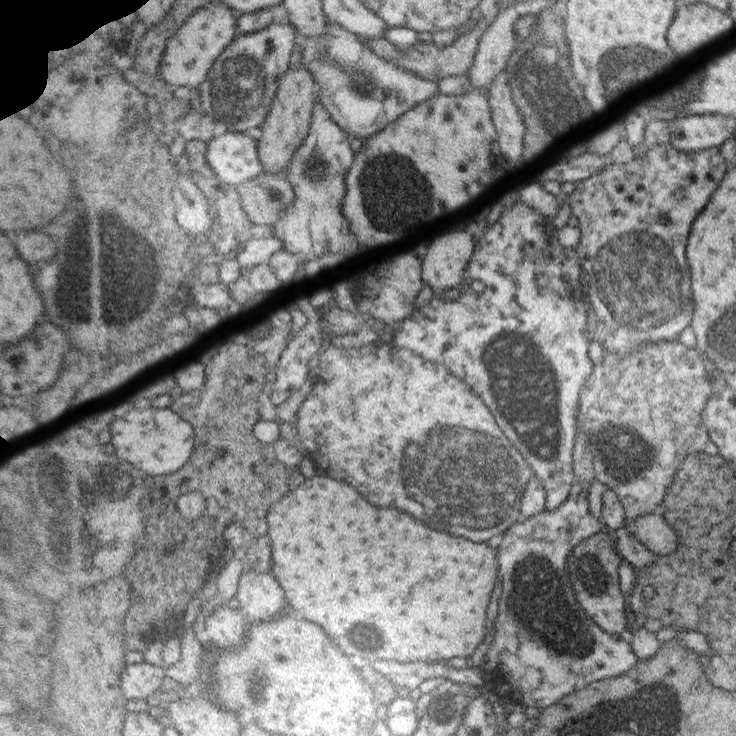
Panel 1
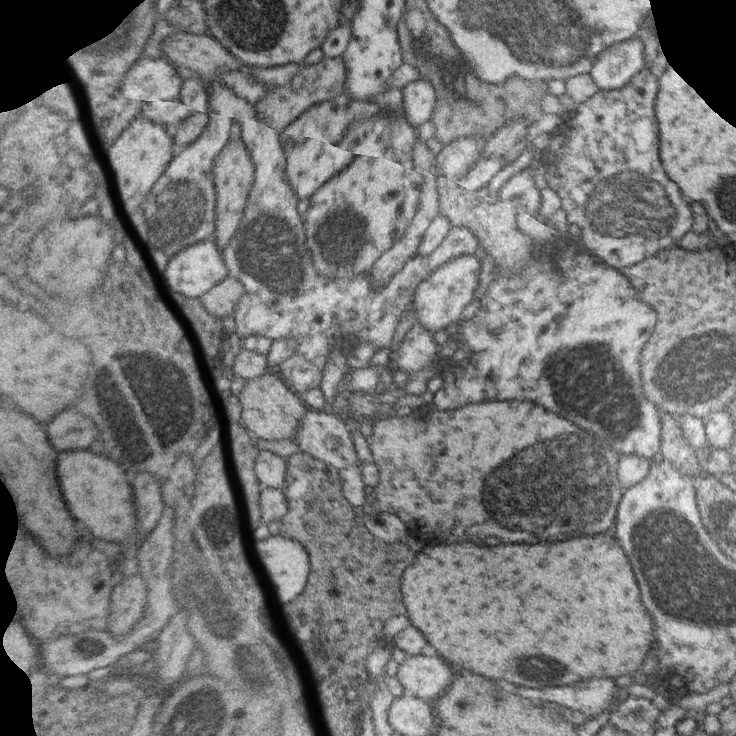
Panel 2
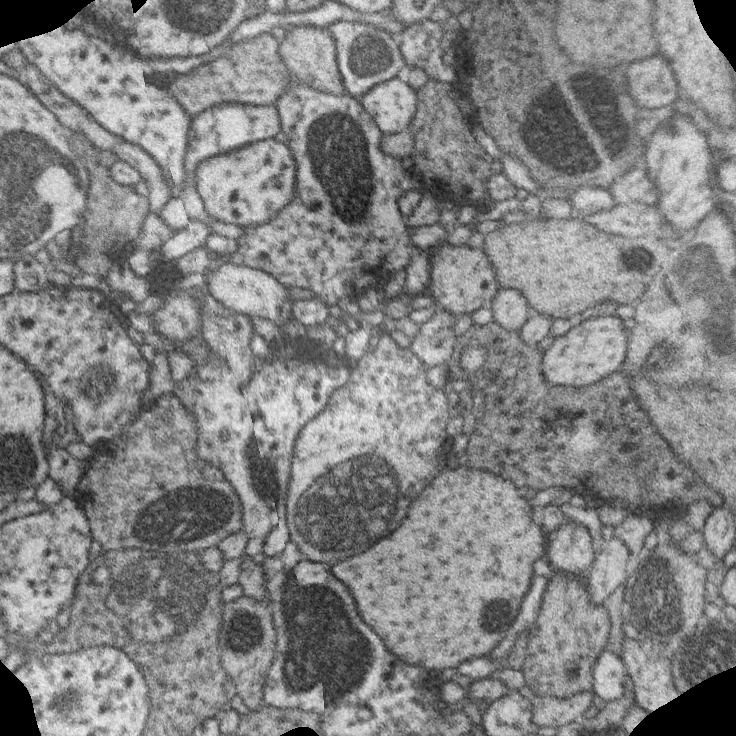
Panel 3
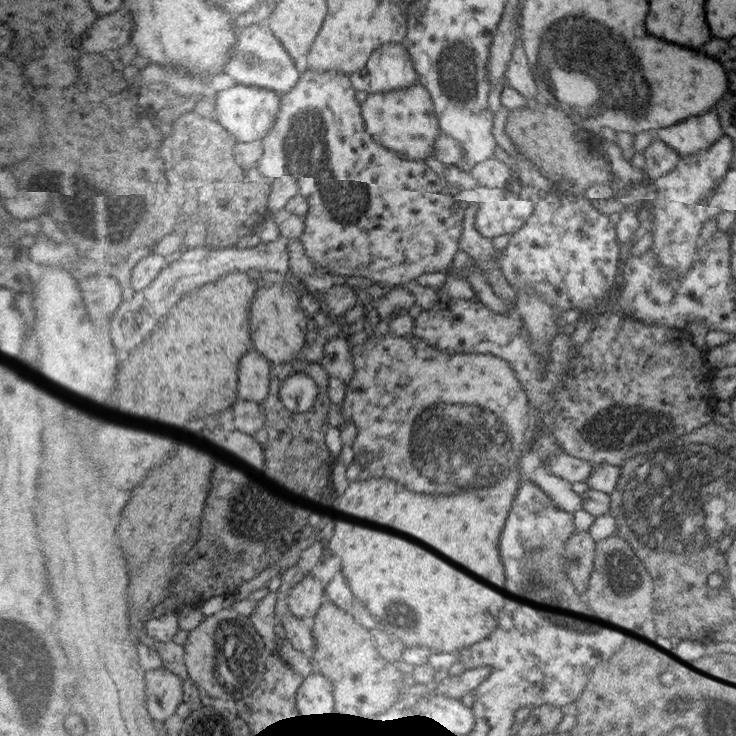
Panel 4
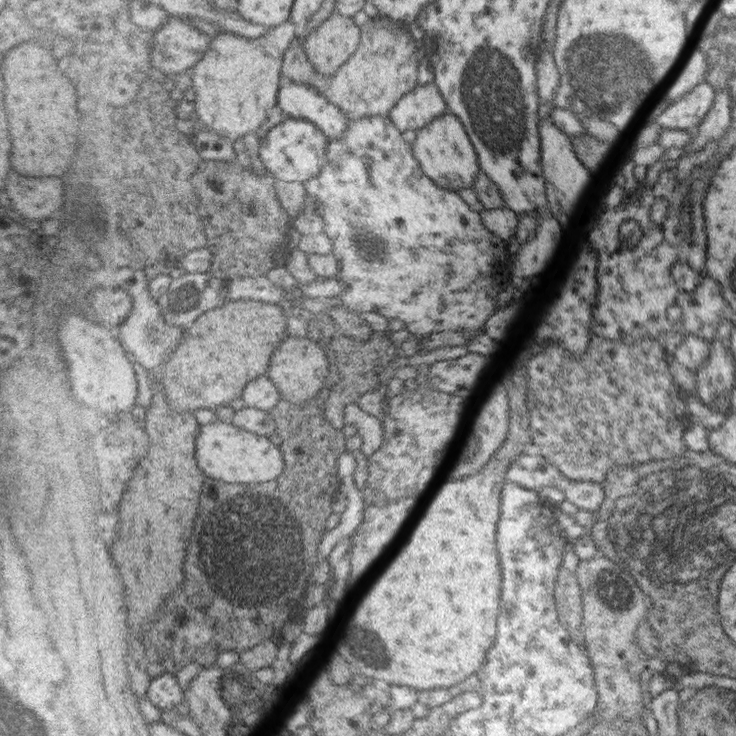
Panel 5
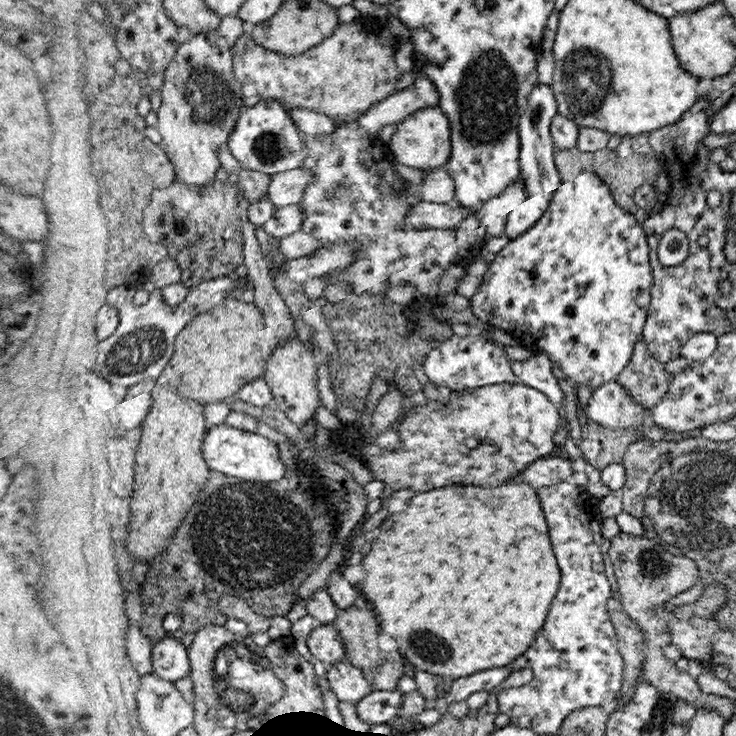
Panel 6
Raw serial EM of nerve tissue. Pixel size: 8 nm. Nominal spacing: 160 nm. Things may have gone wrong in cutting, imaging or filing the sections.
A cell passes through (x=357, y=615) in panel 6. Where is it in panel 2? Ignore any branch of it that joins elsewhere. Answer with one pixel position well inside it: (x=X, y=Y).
(x=500, y=735)

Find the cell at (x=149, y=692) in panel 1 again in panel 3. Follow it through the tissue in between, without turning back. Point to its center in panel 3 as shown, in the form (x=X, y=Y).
(x=717, y=532)

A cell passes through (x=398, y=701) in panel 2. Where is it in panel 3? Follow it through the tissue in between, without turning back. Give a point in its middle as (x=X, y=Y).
(x=606, y=572)

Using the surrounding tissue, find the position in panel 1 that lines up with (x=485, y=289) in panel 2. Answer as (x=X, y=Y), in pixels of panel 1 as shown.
(x=479, y=259)

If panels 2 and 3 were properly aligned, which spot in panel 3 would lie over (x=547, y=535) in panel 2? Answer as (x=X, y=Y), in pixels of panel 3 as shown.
(x=382, y=535)

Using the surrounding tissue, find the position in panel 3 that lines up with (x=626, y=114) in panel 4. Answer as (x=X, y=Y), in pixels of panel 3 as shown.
(x=28, y=230)

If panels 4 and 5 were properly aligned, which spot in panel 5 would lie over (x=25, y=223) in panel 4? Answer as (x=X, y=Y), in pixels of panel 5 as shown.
(x=36, y=238)

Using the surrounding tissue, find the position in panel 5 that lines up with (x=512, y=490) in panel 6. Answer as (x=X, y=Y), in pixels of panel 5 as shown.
(x=464, y=478)

